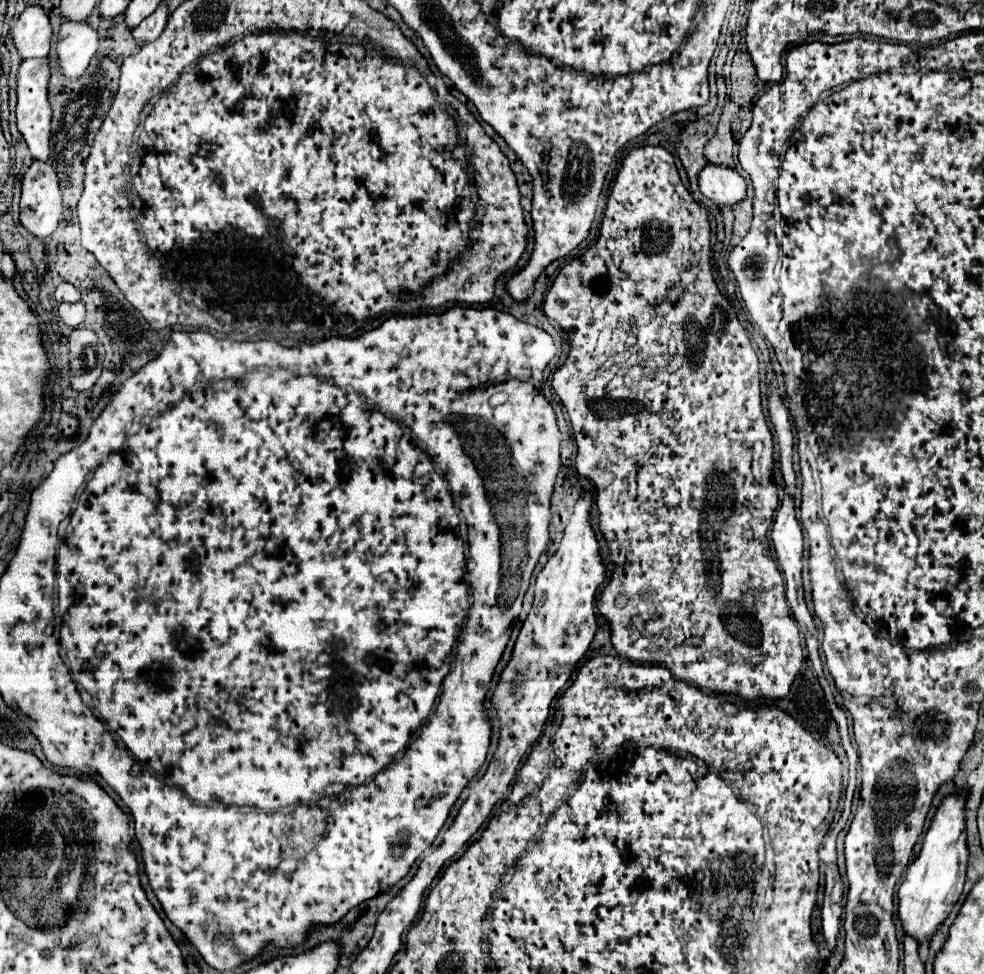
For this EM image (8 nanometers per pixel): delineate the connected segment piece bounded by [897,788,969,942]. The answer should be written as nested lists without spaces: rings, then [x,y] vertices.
[[[965,788],[953,792],[951,796],[943,798],[937,814],[931,822],[929,832],[925,834],[921,854],[909,866],[907,876],[897,892],[899,896],[899,920],[905,934],[913,936],[915,940],[931,940],[935,932],[941,928],[949,912],[953,910],[955,902],[963,892],[965,882],[965,866],[967,866],[967,842],[965,842],[965,800],[959,796]]]

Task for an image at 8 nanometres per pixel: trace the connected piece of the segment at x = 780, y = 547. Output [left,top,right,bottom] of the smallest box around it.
[771,496,815,626]

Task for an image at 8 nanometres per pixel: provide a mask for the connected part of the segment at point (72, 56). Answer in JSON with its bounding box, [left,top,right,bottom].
[57,22,99,80]

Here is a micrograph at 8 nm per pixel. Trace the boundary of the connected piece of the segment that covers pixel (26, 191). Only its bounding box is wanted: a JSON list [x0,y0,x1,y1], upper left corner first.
[19,162,63,238]

